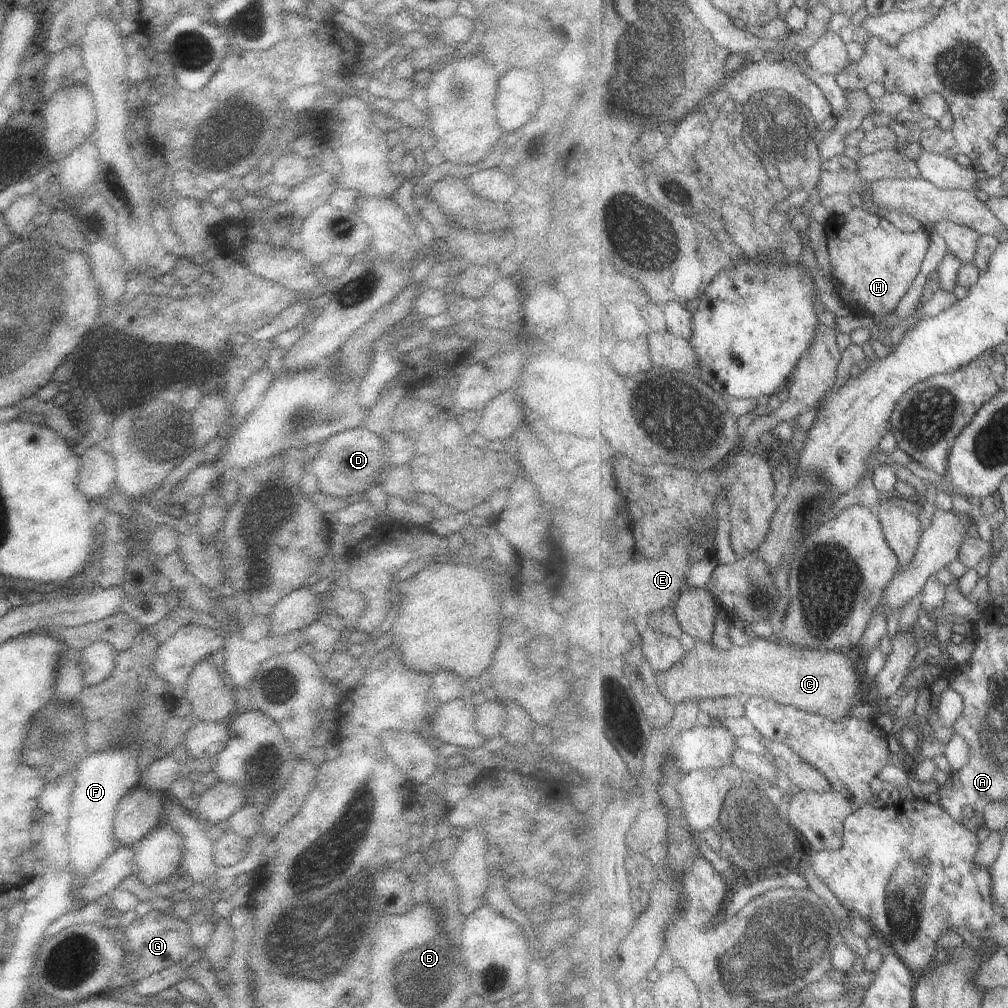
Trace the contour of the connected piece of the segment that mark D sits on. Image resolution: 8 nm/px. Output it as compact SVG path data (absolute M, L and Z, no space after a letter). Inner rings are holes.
M353 427L327 439L317 446L317 452L309 463L309 469L315 474L318 491L338 498L348 498L367 491L377 474L384 469L381 464L381 436L365 430L365 427Z

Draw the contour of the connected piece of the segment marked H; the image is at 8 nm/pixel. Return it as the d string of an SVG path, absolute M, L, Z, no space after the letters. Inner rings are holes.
M862 206L852 207L847 214L837 216L835 222L827 228L827 234L829 234L827 252L829 252L829 260L831 260L830 281L838 298L843 303L847 303L846 305L855 306L854 313L851 313L850 310L849 313L859 320L863 318L883 319L897 308L897 304L903 300L903 296L913 286L913 282L921 270L921 264L925 260L928 247L931 246L931 236L925 229L903 231L891 224L889 220L864 210ZM857 308L858 312L862 313L859 317L855 314Z

